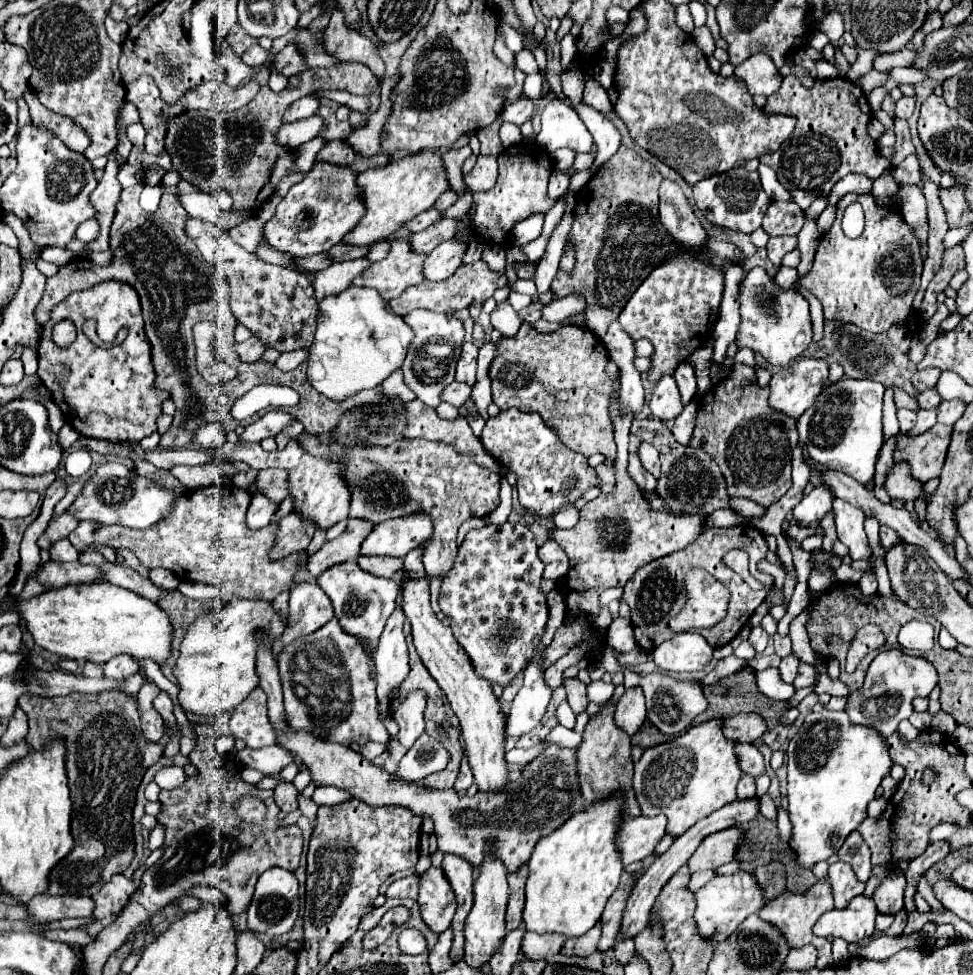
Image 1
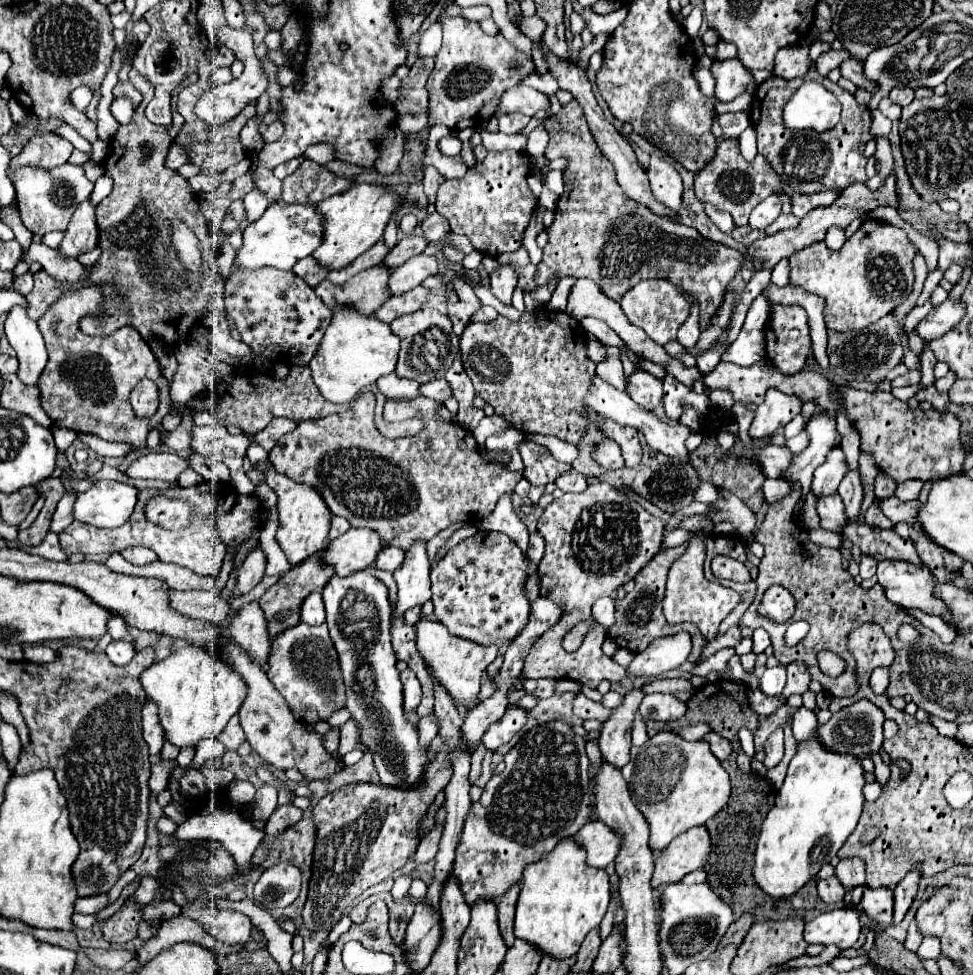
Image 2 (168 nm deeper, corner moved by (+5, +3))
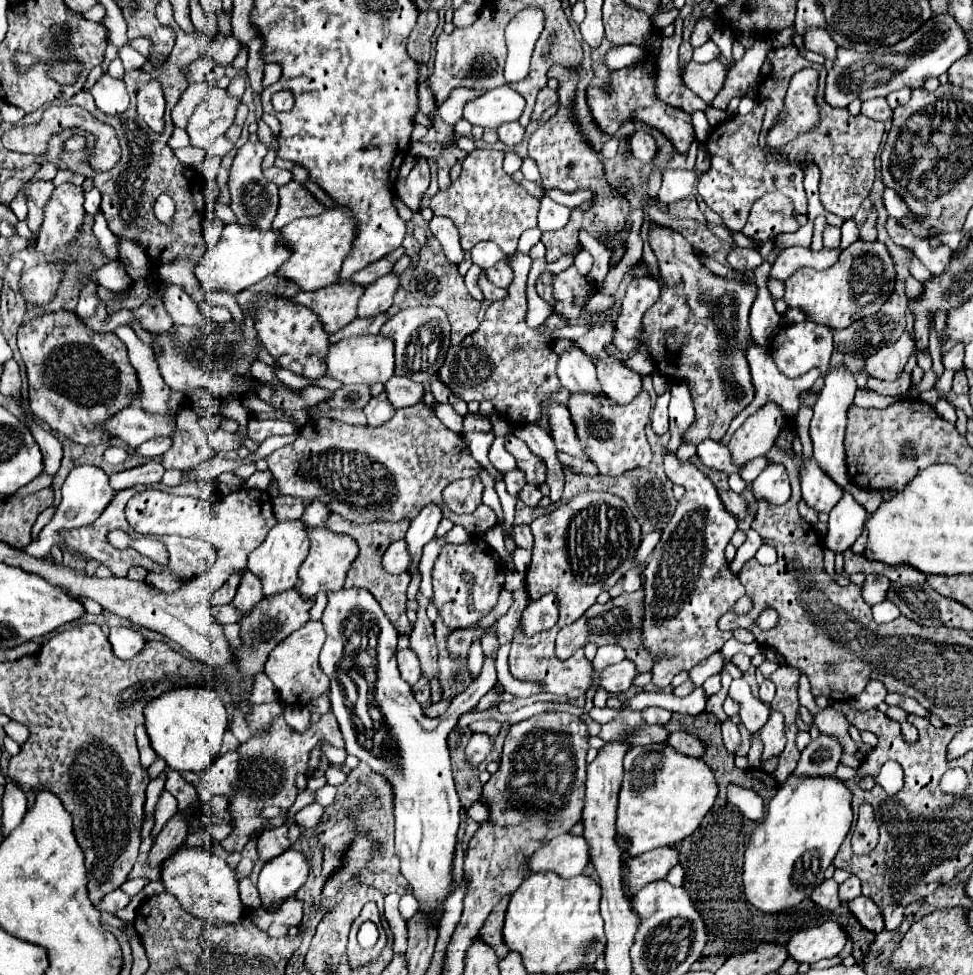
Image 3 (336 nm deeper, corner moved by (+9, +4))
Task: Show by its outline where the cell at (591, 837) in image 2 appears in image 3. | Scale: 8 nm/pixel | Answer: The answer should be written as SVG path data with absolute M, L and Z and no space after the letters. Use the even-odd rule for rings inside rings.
M563 833L543 845L529 861L529 871L555 871L569 879L579 875L591 863L589 843L583 835Z

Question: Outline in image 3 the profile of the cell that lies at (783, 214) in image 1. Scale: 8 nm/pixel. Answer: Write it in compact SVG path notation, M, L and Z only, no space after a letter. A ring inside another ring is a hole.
M767 193L753 203L743 233L765 241L771 235L793 233L797 229L799 225L793 219L793 203L781 193Z

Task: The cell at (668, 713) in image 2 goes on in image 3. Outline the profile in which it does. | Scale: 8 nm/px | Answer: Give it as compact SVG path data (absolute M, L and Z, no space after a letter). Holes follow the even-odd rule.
M645 707L641 711L641 717L649 725L665 725L671 719L671 711L663 707Z

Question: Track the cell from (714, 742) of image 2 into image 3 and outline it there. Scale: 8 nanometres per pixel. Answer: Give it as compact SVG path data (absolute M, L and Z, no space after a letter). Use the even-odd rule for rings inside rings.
M677 731L677 733L671 733L669 739L667 739L669 745L673 745L675 749L679 749L681 753L687 753L687 755L695 755L695 757L703 757L707 747L703 745L703 741L691 733L685 733L685 731Z

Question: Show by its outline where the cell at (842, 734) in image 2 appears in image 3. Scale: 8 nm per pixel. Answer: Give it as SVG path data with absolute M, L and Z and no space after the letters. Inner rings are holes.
M821 733L817 739L811 739L811 743L801 751L801 759L797 763L795 773L799 775L833 775L839 767L843 755L843 747L837 741L835 735Z

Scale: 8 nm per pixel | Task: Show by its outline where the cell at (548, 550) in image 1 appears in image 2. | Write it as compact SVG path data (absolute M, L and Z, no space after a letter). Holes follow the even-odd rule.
M539 532L529 534L529 560L531 560L533 564L537 564L537 562L543 558L543 552L545 552L543 536L541 536Z

